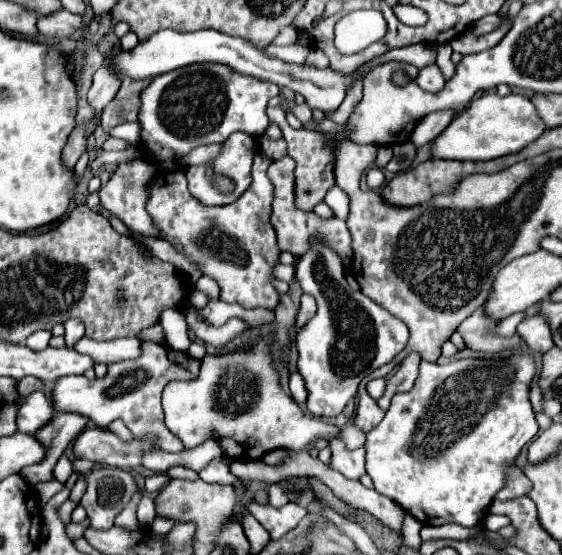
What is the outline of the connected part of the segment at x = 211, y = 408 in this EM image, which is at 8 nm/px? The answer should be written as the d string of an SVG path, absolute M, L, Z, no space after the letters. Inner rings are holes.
M258 336L256 342L244 350L222 356L208 354L202 360L198 378L168 382L162 394L168 430L184 440L186 448L216 440L224 456L244 462L260 460L266 452L278 448L302 452L316 438L336 438L340 428L316 416L306 416L282 390L280 374L272 364L272 344L272 336Z

